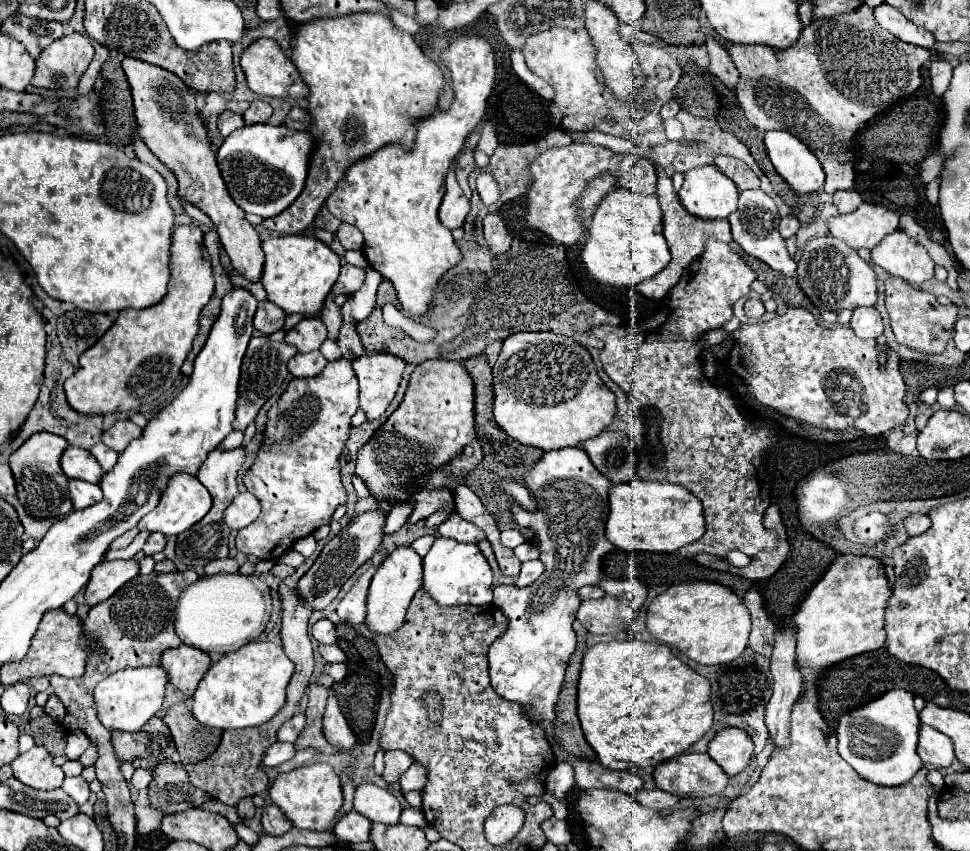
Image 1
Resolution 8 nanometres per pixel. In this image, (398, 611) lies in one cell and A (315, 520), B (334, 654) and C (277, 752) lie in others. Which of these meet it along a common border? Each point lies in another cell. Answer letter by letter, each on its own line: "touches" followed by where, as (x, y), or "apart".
A: apart
B: apart
C: apart

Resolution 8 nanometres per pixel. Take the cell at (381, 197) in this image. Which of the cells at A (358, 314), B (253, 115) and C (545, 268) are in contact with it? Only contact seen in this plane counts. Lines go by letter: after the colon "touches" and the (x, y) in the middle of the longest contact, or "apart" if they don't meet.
A: touches (378, 272)
B: apart
C: touches (439, 279)

